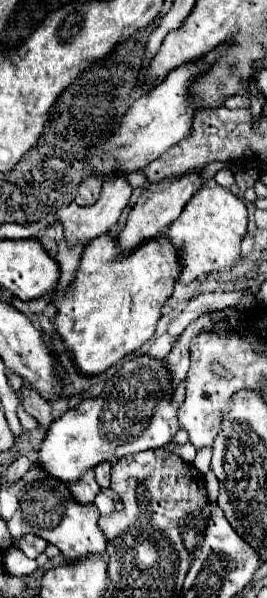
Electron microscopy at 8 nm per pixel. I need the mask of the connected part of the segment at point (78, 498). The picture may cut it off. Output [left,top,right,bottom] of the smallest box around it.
[69,470,101,504]

